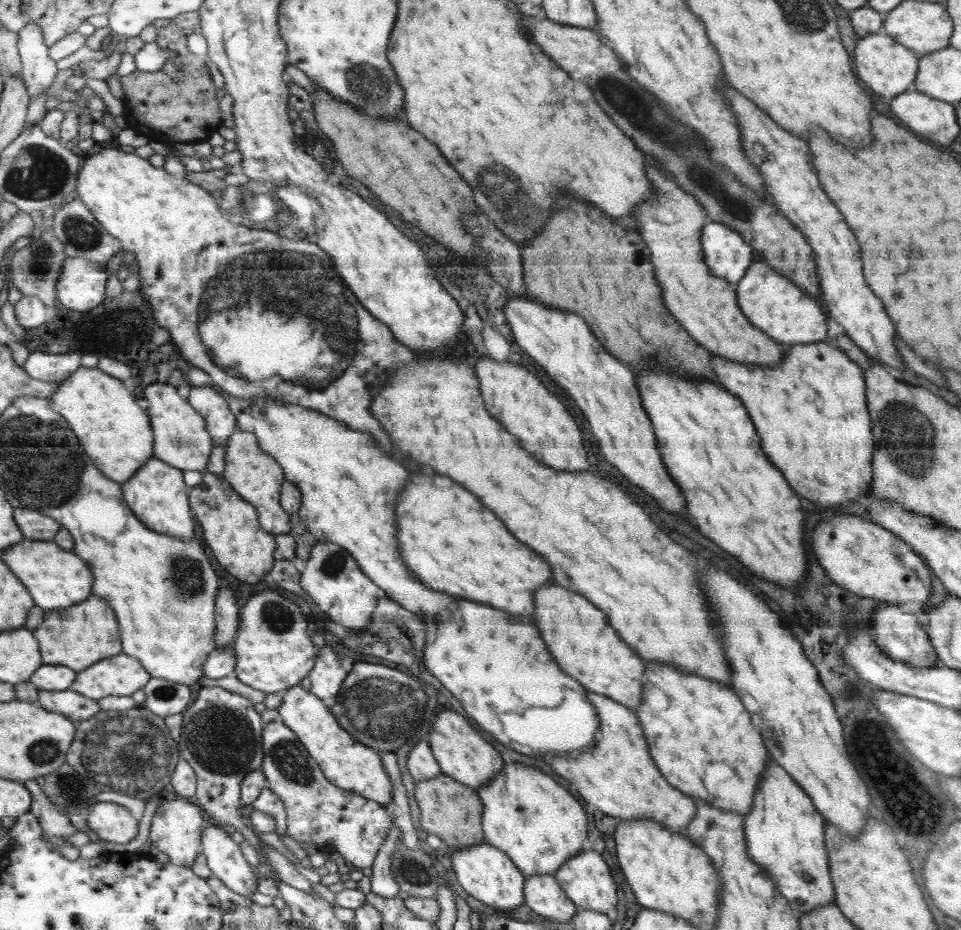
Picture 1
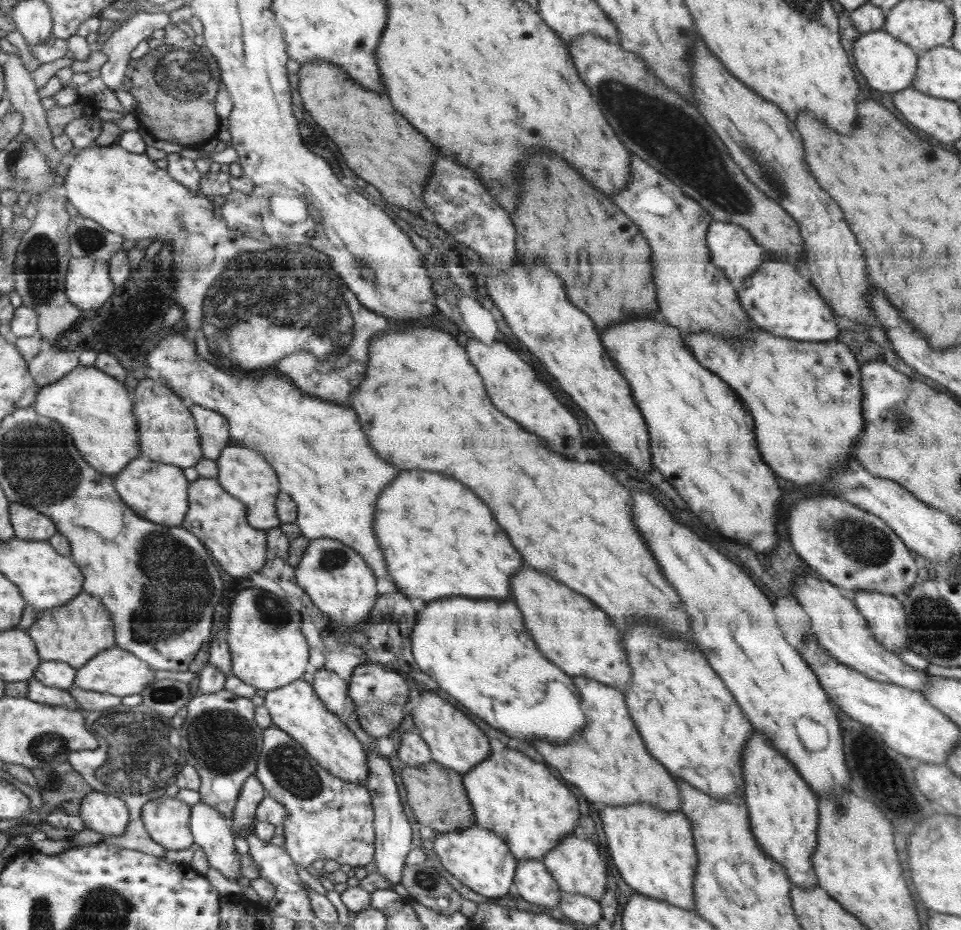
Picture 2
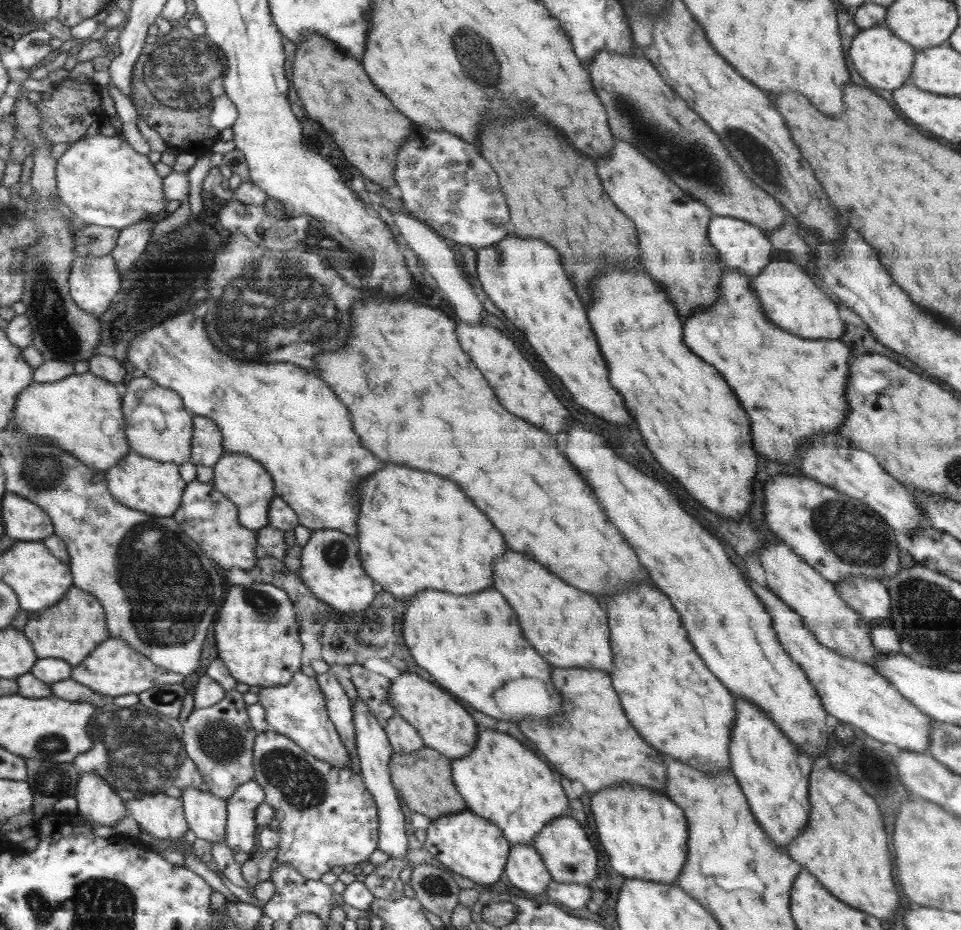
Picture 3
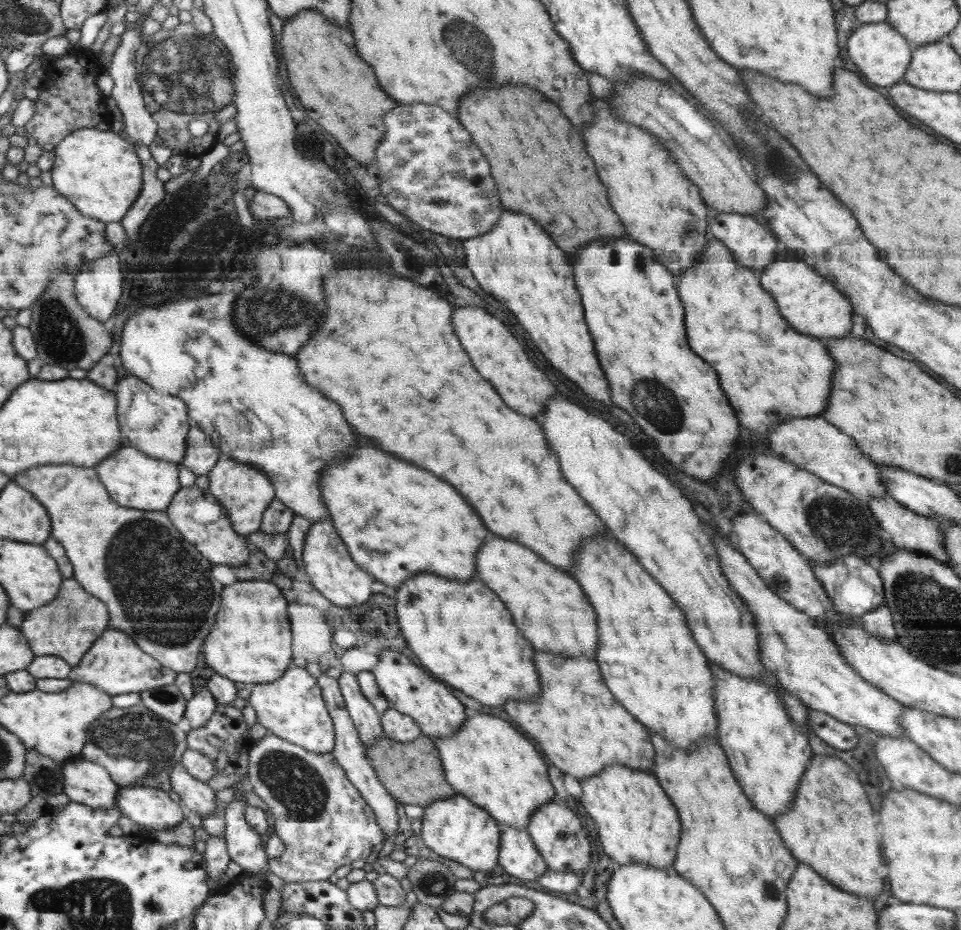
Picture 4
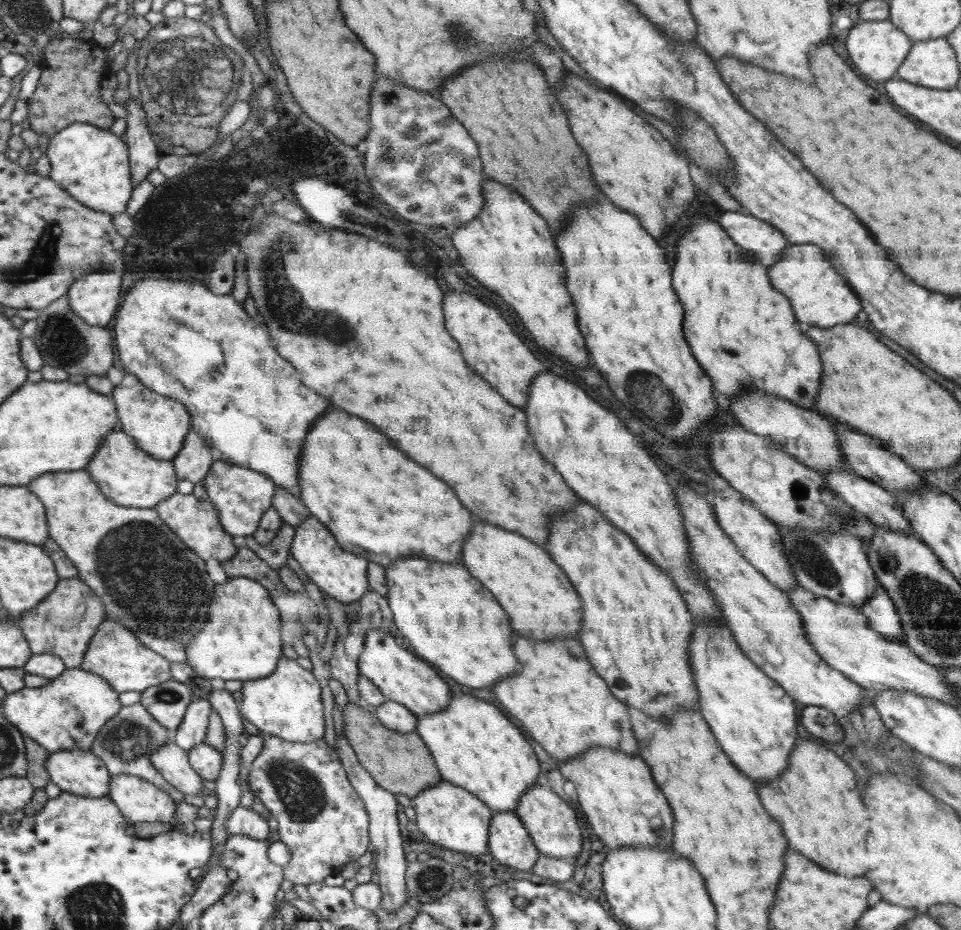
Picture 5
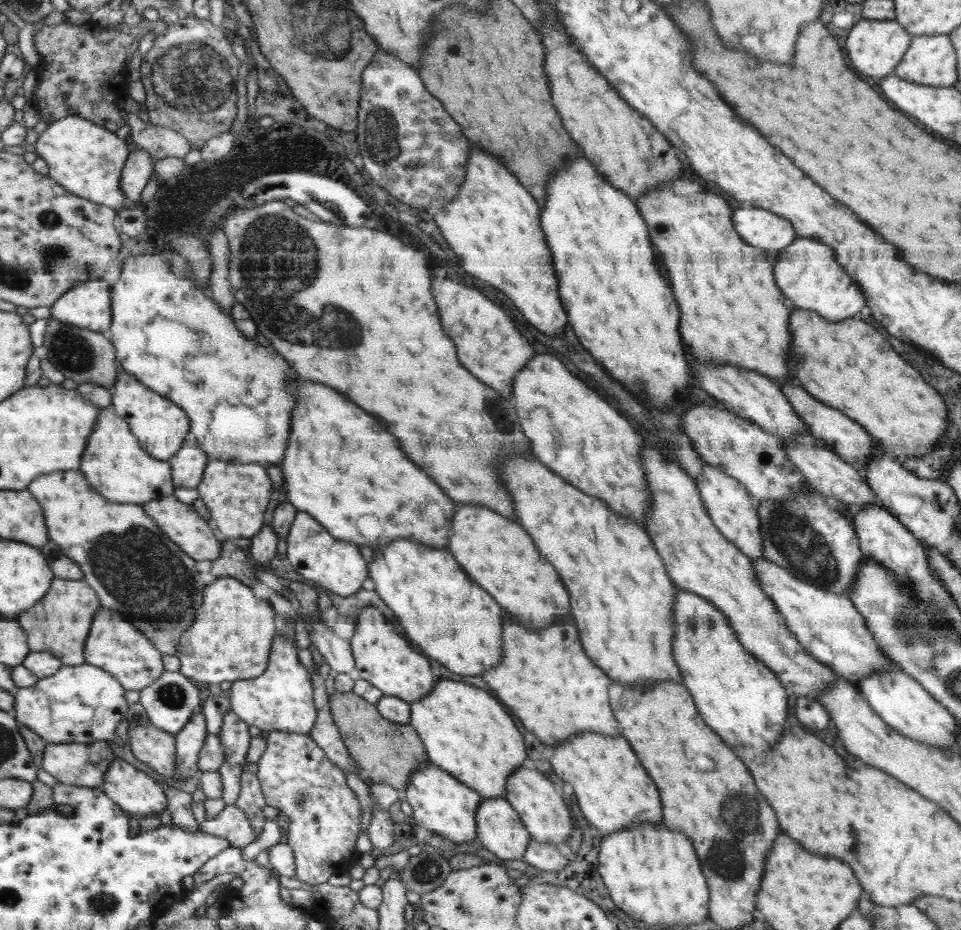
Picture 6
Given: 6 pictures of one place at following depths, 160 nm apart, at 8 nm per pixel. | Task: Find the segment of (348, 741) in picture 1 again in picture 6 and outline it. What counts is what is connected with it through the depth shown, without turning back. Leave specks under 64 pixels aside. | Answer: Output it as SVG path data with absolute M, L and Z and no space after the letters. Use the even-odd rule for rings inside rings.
M275 637L271 662L266 672L255 679L234 681L229 691L231 709L246 724L257 726L266 732L280 731L308 735L316 720L316 708L312 702L312 684L309 671L300 664L296 643Z

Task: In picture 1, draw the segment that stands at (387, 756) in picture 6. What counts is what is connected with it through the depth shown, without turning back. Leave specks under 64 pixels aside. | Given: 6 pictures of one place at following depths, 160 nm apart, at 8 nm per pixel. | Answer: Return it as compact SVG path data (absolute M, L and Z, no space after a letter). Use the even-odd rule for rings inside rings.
M442 773L436 778L416 782L414 794L420 808L421 828L442 839L450 851L468 849L486 842L483 834L483 803L470 786Z

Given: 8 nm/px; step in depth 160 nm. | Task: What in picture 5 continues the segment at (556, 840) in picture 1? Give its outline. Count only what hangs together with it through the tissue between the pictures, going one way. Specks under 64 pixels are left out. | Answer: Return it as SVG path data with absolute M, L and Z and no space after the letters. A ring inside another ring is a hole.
M453 694L452 702L449 702L444 710L418 718L416 732L427 743L443 781L454 783L470 791L472 795L478 796L494 813L515 813L520 798L523 798L523 795L537 784L540 766L532 746L524 740L522 732L496 706L484 700L472 698L468 694Z

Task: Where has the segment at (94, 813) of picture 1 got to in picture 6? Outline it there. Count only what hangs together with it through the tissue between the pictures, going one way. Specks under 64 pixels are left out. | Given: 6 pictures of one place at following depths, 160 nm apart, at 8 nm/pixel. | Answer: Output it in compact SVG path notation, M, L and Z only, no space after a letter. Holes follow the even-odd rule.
M96 741L90 744L50 742L46 745L41 768L52 775L58 783L93 788L103 784L104 775L115 757L107 741Z

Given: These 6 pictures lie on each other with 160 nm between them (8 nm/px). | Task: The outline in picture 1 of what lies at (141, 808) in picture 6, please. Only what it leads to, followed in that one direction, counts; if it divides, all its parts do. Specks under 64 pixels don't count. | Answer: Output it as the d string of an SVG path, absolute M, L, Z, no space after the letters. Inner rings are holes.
M178 798L158 806L152 818L149 840L169 856L172 864L190 867L202 850L203 829L204 820L196 803Z

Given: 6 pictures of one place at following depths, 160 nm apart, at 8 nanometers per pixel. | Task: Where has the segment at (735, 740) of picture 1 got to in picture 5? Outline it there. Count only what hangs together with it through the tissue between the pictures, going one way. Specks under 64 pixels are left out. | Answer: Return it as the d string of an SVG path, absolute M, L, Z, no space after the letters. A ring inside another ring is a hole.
M578 504L574 508L574 512L570 514L564 514L564 516L558 516L554 518L552 522L552 534L548 536L548 544L546 544L546 550L552 554L552 558L556 558L556 562L560 562L560 566L564 566L564 570L568 570L568 578L572 578L572 582L576 582L576 590L580 590L580 598L584 598L584 630L580 632L579 640L586 649L587 658L591 661L591 665L594 669L607 681L607 685L610 690L621 702L626 702L628 706L634 706L642 712L646 712L648 716L651 716L655 720L665 720L665 718L671 718L680 708L694 708L694 710L700 711L699 708L699 689L695 685L694 671L690 662L690 646L691 638L694 636L694 616L690 613L687 603L683 598L683 595L678 589L678 585L674 581L674 578L666 571L662 569L653 560L648 560L646 556L642 556L634 542L624 534L620 532L618 528L614 528L610 522L604 520L604 516L590 504Z

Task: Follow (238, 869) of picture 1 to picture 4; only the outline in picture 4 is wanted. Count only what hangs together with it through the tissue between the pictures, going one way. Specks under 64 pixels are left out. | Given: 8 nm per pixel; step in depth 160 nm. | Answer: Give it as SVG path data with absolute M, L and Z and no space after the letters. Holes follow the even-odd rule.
M183 763L176 765L172 770L171 788L176 794L180 795L184 810L195 812L202 819L221 807L214 790L207 783L190 774Z

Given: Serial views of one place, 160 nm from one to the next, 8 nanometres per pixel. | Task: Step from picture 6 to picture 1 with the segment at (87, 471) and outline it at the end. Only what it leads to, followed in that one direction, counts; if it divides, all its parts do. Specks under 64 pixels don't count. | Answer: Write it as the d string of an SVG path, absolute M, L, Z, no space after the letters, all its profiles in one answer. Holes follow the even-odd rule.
M152 458L142 469L139 469L134 477L123 482L124 498L128 498L126 509L136 510L152 530L160 530L160 534L168 534L178 538L193 538L194 522L188 506L189 486L182 480L182 470L172 468L163 460Z

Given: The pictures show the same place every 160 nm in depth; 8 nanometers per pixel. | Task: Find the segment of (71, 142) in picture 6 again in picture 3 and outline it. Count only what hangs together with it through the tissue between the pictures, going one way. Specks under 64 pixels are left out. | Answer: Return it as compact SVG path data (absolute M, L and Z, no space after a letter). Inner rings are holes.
M98 132L80 142L70 143L66 151L57 159L58 189L61 201L74 212L77 219L98 226L111 226L119 231L127 226L138 224L153 214L161 214L168 200L162 191L162 177L158 176L154 163L149 156L136 151L131 143L120 140L120 135L100 136Z

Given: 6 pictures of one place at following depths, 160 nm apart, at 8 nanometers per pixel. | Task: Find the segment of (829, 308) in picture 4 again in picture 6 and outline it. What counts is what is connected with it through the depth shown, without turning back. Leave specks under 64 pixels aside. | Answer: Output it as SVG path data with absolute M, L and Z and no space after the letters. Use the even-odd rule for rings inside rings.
M798 238L786 249L779 251L775 266L776 283L797 308L816 310L824 319L838 322L862 312L866 306L864 294L858 284L844 272L835 259L835 250L827 243L812 238Z

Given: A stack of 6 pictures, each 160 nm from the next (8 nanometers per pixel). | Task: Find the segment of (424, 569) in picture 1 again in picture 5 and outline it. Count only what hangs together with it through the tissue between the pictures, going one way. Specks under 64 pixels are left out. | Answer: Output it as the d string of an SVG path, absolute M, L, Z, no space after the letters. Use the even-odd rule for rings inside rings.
M330 408L307 434L304 458L300 458L299 485L301 501L312 517L328 527L339 546L352 554L363 555L368 562L384 568L398 558L426 556L440 562L460 562L462 544L472 530L472 514L460 504L454 490L432 472L392 448L388 438L362 418Z

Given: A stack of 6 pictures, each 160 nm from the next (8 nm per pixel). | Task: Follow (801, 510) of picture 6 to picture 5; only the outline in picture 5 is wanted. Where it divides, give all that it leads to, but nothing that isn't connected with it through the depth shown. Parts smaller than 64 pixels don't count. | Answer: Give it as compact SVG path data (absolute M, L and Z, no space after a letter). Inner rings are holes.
M778 528L780 541L786 547L787 560L795 572L799 586L813 591L816 595L832 599L846 606L860 609L876 592L875 572L868 564L870 558L862 550L862 542L848 532L831 530L805 530L805 528Z

